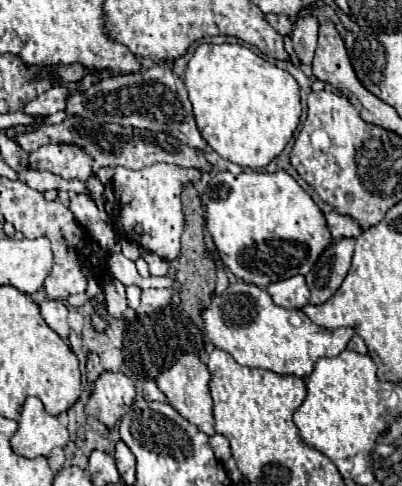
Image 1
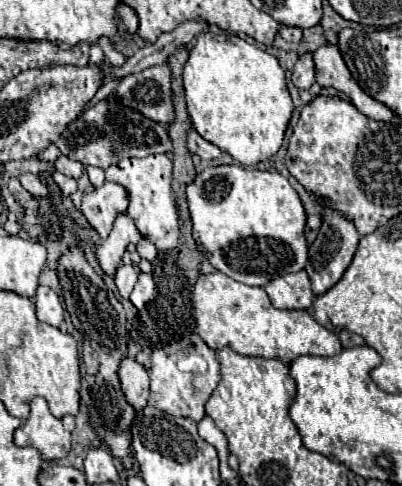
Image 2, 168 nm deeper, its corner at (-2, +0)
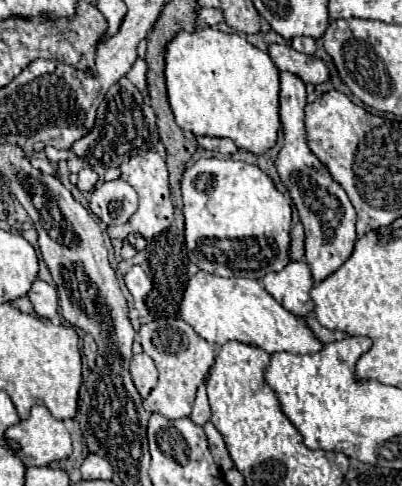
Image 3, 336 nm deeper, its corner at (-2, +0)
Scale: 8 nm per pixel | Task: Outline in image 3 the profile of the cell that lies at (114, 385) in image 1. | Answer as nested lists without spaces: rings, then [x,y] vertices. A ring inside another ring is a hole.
[[[137,354],[131,360],[129,372],[131,372],[133,384],[139,390],[139,394],[143,398],[147,398],[149,392],[151,392],[151,388],[157,384],[157,368],[155,368],[153,360],[147,354]]]

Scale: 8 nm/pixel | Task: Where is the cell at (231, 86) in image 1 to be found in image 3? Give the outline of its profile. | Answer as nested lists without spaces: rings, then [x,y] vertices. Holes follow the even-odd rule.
[[[203,28],[193,34],[179,32],[167,46],[165,54],[165,80],[169,92],[169,104],[177,124],[183,130],[191,130],[195,136],[231,138],[239,150],[247,150],[255,156],[265,154],[277,144],[279,134],[279,70],[271,56],[239,34],[225,34],[221,30]]]

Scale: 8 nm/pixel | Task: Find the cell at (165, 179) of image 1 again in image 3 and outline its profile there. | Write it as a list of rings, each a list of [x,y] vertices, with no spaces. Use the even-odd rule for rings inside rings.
[[[145,152],[121,164],[119,170],[121,170],[121,180],[129,182],[139,194],[139,208],[129,220],[133,232],[141,234],[145,240],[151,240],[157,234],[169,230],[173,222],[173,202],[171,202],[171,188],[169,188],[169,170],[165,160],[157,152]]]

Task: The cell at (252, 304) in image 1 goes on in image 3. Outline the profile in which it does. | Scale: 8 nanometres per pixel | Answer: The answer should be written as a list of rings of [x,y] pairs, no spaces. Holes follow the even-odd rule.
[[[197,272],[187,282],[179,316],[189,322],[203,340],[217,346],[237,340],[243,344],[253,344],[269,354],[313,354],[323,348],[323,342],[315,338],[305,318],[285,310],[259,286],[259,282],[247,278],[221,278],[217,274]]]

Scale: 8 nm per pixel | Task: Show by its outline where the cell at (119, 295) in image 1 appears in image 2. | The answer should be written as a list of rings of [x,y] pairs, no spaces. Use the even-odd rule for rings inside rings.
[[[121,214],[115,220],[109,236],[105,240],[101,240],[101,244],[97,248],[97,258],[99,258],[99,264],[101,264],[103,272],[109,274],[109,276],[115,276],[115,270],[121,262],[121,256],[123,256],[127,244],[137,242],[139,238],[141,238],[141,234],[137,232],[137,228],[129,220],[129,216]]]

